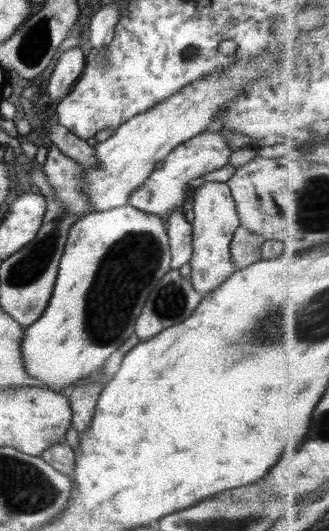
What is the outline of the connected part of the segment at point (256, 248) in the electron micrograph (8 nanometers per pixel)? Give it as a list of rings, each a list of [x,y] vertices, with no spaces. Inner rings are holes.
[[[240,225],[234,231],[234,236],[230,243],[230,254],[234,265],[241,269],[260,261],[262,259],[261,246],[264,241],[263,236],[254,234]]]

